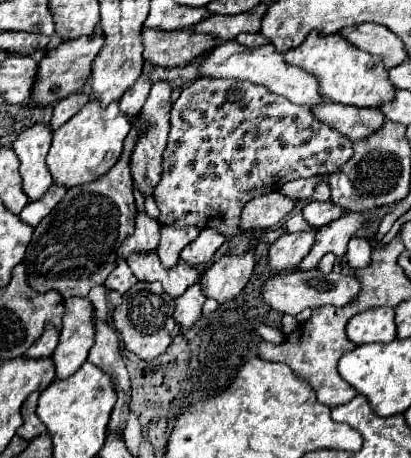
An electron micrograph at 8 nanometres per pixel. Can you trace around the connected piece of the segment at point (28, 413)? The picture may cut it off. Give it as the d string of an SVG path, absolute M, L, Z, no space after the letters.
M37 391L31 393L27 397L27 401L23 403L23 409L21 409L21 413L23 413L23 425L17 429L17 435L21 435L27 441L31 441L31 439L35 439L35 437L39 437L41 433L47 431L47 427L41 423L41 419L35 413L37 399L39 399L39 393Z

